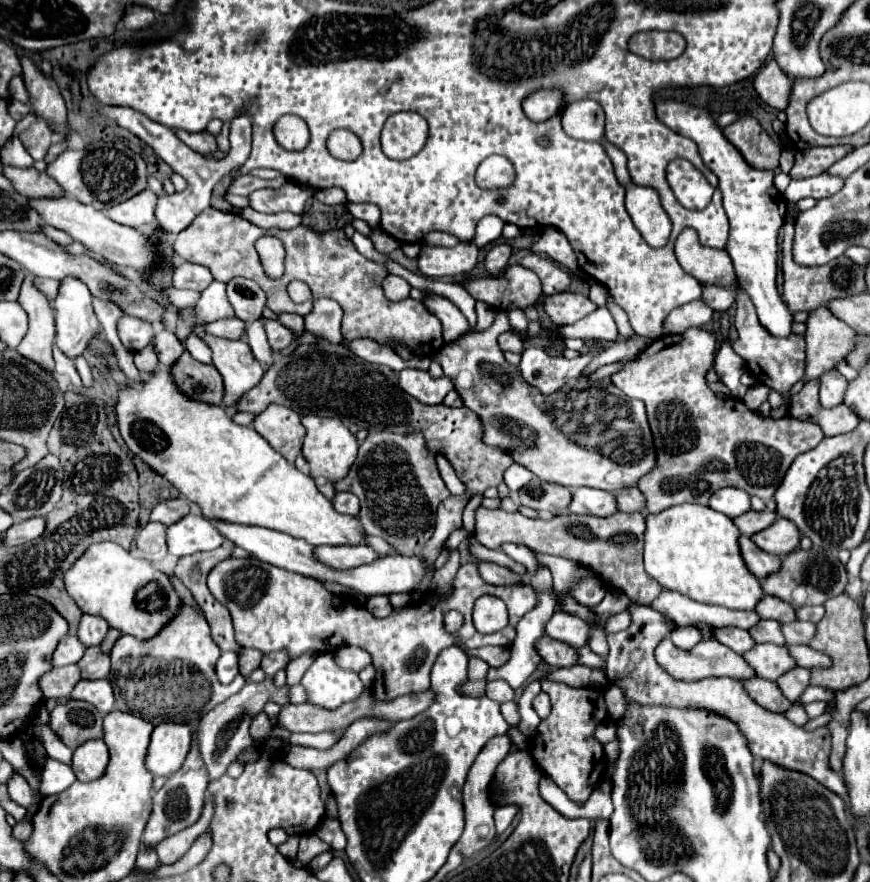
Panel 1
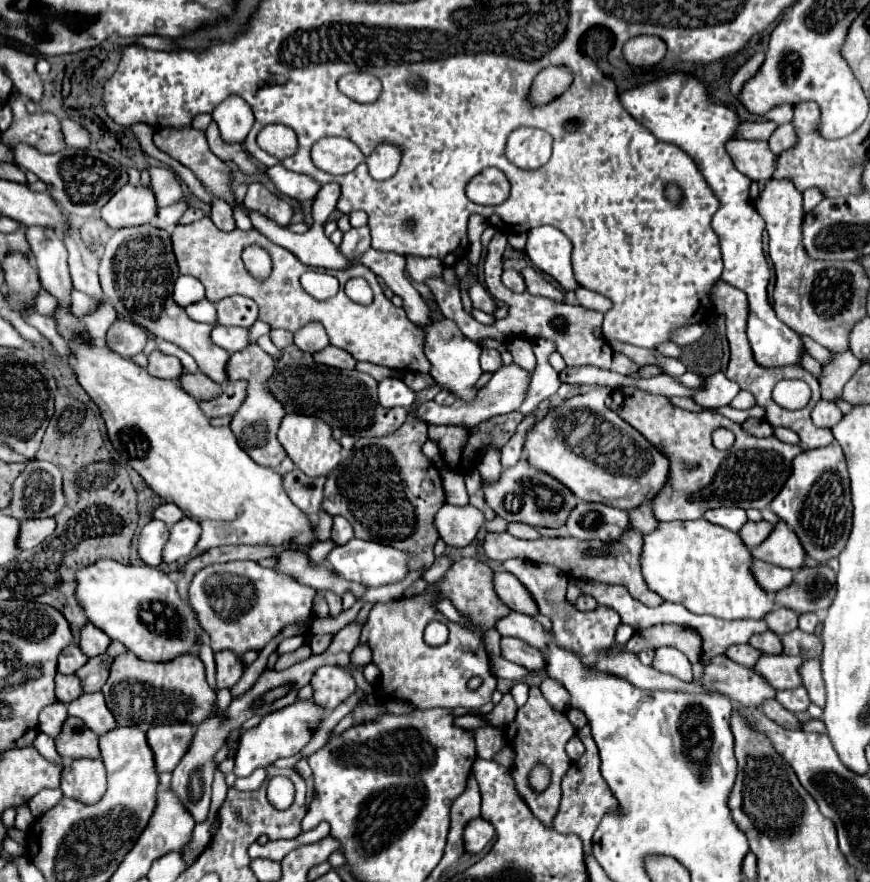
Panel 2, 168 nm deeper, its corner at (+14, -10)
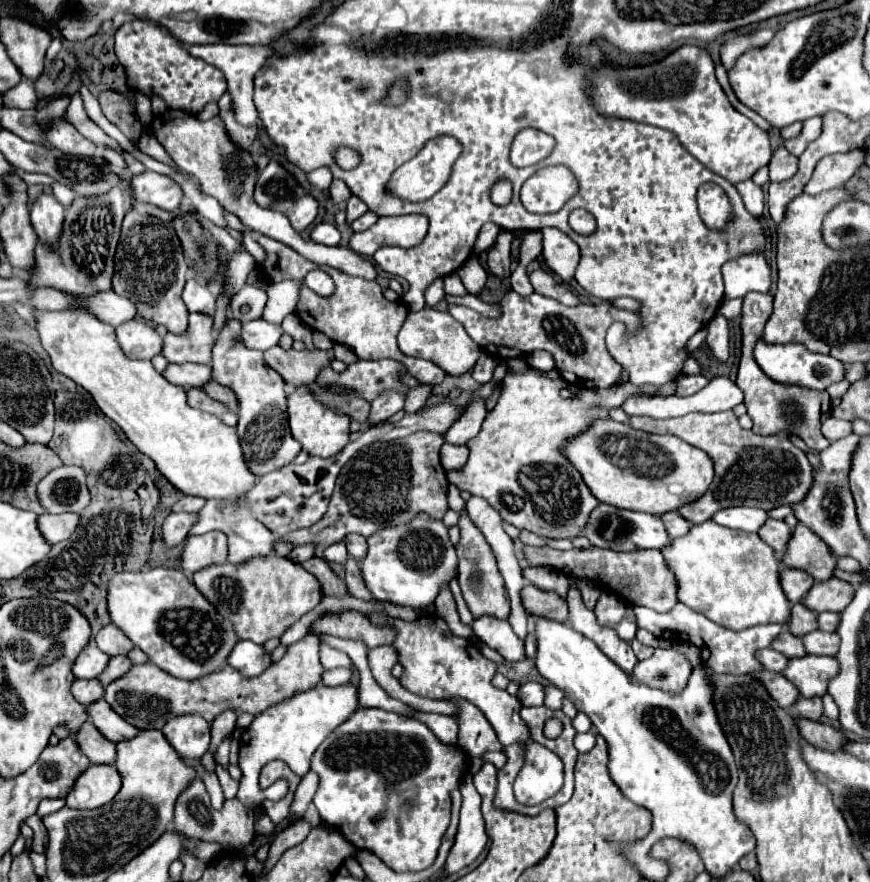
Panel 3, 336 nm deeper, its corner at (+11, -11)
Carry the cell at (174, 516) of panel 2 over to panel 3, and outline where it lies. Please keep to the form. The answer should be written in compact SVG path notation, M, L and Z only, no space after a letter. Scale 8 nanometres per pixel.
M184 496L180 502L176 502L172 506L172 512L198 512L204 506L204 498L196 498L196 496Z

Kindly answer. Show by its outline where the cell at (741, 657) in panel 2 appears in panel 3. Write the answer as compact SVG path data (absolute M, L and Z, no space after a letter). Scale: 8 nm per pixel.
M766 648L766 650L760 650L758 654L758 660L764 664L766 670L772 670L772 672L784 672L784 668L788 666L788 660L784 654L772 650L772 648Z

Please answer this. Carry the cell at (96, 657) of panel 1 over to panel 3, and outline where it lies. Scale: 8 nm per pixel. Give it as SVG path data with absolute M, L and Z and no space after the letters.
M114 656L114 658L110 660L108 668L100 674L100 678L98 678L98 680L102 682L102 686L108 686L112 680L116 680L116 678L124 676L130 668L132 668L132 662L130 662L130 658L128 658L128 656Z

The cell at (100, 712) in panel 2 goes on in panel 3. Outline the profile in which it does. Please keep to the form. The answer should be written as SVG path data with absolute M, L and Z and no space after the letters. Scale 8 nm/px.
M98 700L94 704L88 706L90 712L90 720L92 724L112 742L122 742L122 740L132 740L134 736L138 736L138 728L128 724L124 718L120 718L106 700Z

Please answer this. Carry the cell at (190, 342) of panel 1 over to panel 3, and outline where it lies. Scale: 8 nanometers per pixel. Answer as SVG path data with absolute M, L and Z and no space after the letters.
M190 314L188 332L166 334L162 354L168 362L198 362L210 364L212 360L212 320L206 314Z

